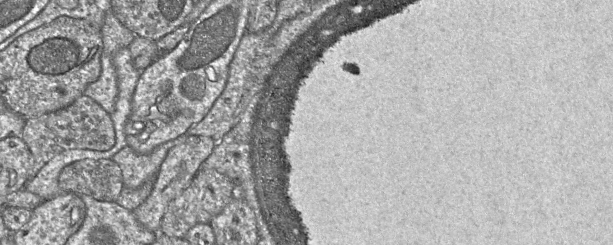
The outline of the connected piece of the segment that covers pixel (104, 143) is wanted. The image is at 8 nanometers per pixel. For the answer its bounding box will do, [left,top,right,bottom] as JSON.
[22,95,116,181]

